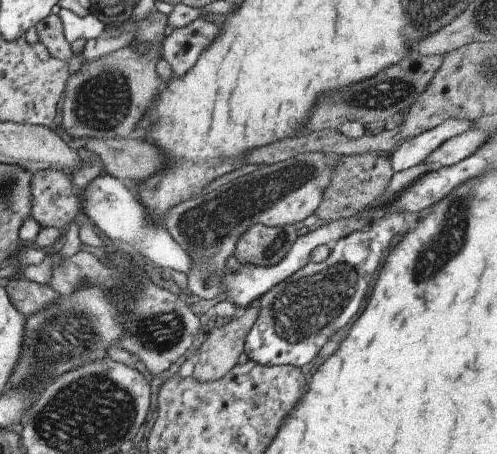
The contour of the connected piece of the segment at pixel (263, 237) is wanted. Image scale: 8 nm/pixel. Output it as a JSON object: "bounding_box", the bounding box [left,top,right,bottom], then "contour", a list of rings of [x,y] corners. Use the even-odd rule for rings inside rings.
{"bounding_box":[233,224,296,267],"contour":[[[260,224],[249,228],[238,238],[233,255],[240,264],[270,267],[277,264],[296,239],[293,227],[286,227],[286,241],[274,241],[282,235],[282,226],[269,228]]]}

